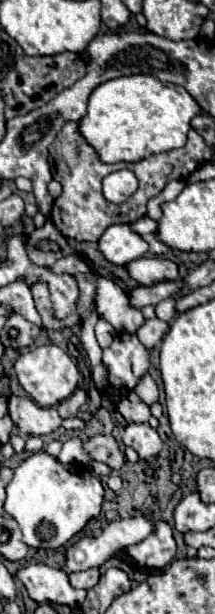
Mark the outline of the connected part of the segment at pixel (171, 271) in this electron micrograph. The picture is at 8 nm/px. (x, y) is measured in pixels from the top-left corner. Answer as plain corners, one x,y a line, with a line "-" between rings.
143,256
143,258
129,262
127,272
141,286
151,286
157,282
179,278
179,270
177,270
175,262
163,260
163,258
153,258
153,256
151,258

